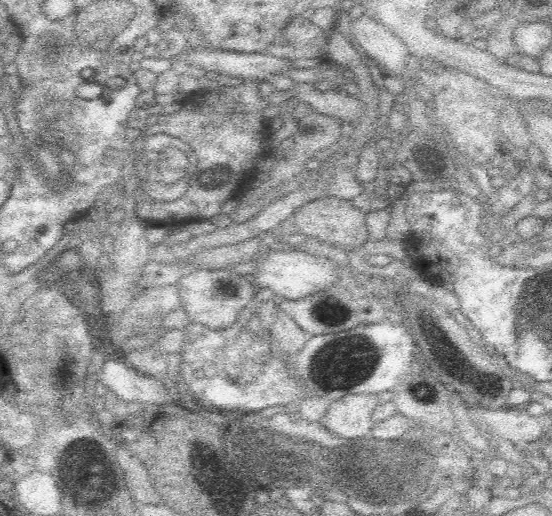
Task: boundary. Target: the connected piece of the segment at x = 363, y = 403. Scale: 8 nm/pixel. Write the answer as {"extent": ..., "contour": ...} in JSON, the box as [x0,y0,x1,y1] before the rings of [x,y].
{"extent":[324,394,376,438],"contour":[[[346,394],[334,408],[328,408],[324,426],[342,438],[362,438],[372,428],[370,418],[376,404],[376,394]]]}

